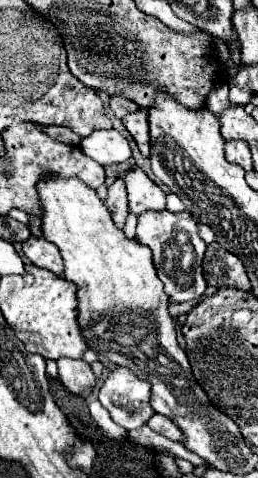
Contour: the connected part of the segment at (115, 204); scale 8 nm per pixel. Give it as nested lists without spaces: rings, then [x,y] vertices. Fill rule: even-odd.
[[[115,179],[115,183],[109,185],[109,195],[107,195],[105,203],[107,203],[117,227],[123,229],[125,221],[127,221],[127,213],[129,213],[127,189],[125,189],[125,181],[123,179]]]

